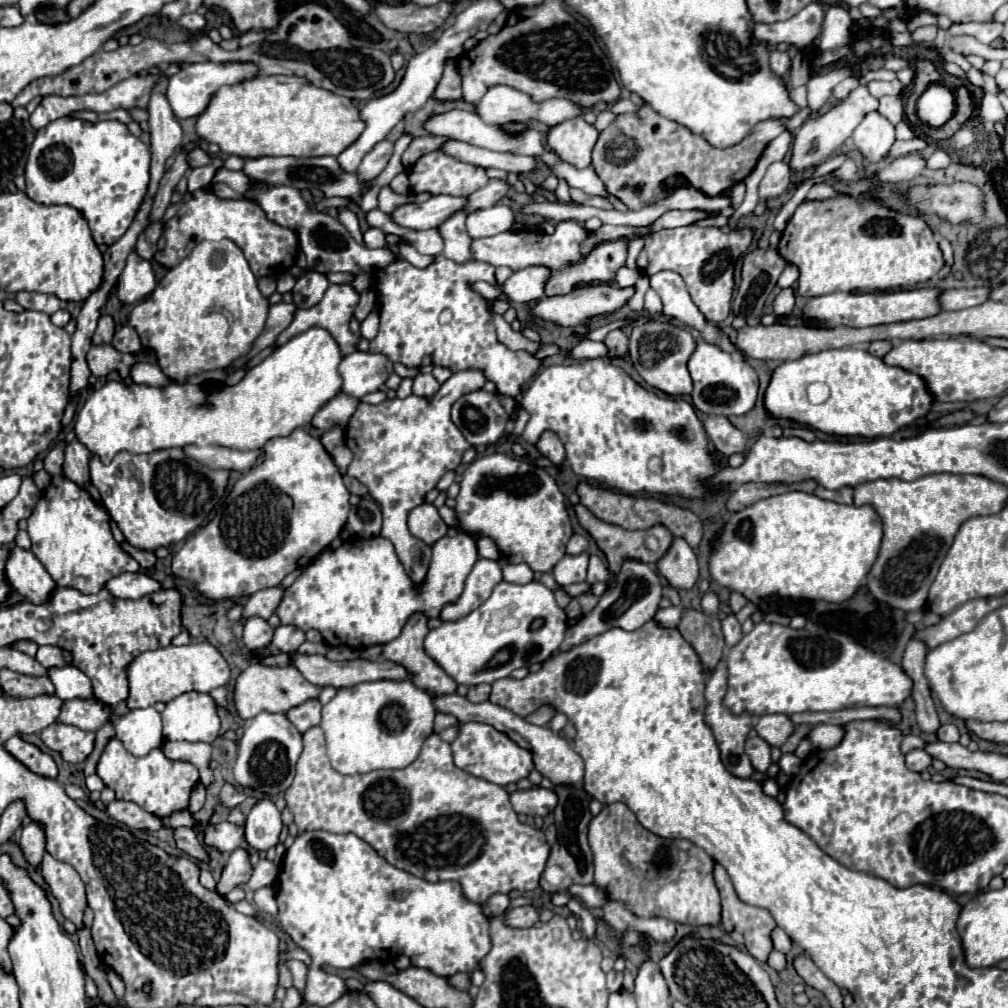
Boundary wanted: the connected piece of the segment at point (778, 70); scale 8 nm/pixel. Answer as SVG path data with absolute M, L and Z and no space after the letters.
M770 51L770 69L774 75L784 75L784 71L790 67L790 57L786 51Z

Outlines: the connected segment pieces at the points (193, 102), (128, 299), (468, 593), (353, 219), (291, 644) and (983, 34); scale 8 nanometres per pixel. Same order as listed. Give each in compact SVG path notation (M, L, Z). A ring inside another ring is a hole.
M208 61L208 63L184 65L180 73L170 77L166 97L168 97L168 103L170 103L170 107L172 107L172 111L174 111L174 115L178 119L196 117L196 115L200 115L206 109L206 105L210 103L212 93L218 87L252 79L252 77L256 77L256 73L258 73L258 69L254 69L254 65L242 65L242 63L224 63L224 65L218 65L218 63L210 63Z
M130 253L116 285L116 295L120 303L138 303L144 297L148 297L154 291L154 287L156 277L152 265L142 257L138 257L136 253Z
M478 559L464 583L464 591L460 593L460 597L456 601L446 603L442 607L440 619L458 621L462 617L466 617L468 613L478 609L478 605L482 605L482 601L486 601L486 597L490 597L490 589L494 589L494 585L498 585L498 581L502 581L500 563L494 559Z
M340 209L338 211L338 221L350 231L350 235L360 243L360 245L364 245L364 241L362 241L362 231L360 231L360 223L358 223L358 217L356 217L356 213L352 213L350 209Z
M280 625L274 631L272 647L278 651L284 651L284 653L290 653L290 651L296 651L304 641L306 641L306 635L302 629L292 627L292 625Z
M988 21L988 23L958 23L948 31L948 35L972 35L980 43L990 45L994 39L998 39L1002 35L1000 27L1002 25L992 23L992 21Z

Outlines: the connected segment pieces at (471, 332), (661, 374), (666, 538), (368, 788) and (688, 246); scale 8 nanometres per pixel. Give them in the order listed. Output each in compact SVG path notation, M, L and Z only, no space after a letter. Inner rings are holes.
M438 255L436 261L434 261L430 267L426 267L426 269L416 269L414 265L410 265L410 263L404 261L404 259L398 259L394 265L388 265L386 269L380 269L380 271L376 273L376 277L378 277L378 285L376 285L376 291L378 291L378 303L382 301L382 307L380 307L380 331L378 331L376 339L370 341L370 353L382 353L382 355L386 355L392 363L402 363L402 365L406 365L406 367L418 367L418 365L422 363L422 357L424 357L424 355L430 355L432 361L434 361L434 365L448 367L448 369L452 369L452 371L480 369L480 371L484 373L486 381L492 381L492 383L496 385L498 393L504 393L504 395L508 395L508 397L516 397L516 395L522 391L524 383L528 383L528 381L534 377L534 373L538 371L540 361L538 361L534 355L526 353L526 351L510 351L506 345L502 345L502 343L498 341L498 337L496 337L496 329L494 329L494 323L492 323L492 317L490 317L488 309L486 309L486 301L484 301L478 293L474 293L474 291L470 289L470 285L472 285L474 281L494 279L494 269L496 269L496 267L492 267L490 263L482 263L482 261L468 261L468 263L460 265L460 263L454 263L454 261L446 259L444 255ZM444 309L450 309L450 311L454 313L454 323L440 323L440 313L442 313Z
M648 321L632 327L628 353L634 369L650 387L660 389L668 395L688 395L692 393L688 359L694 353L694 349L696 349L696 339L690 331L664 321Z
M574 505L574 511L576 511L576 517L578 517L580 525L592 535L592 539L596 541L600 551L606 555L608 567L610 567L612 573L618 573L622 561L626 561L626 559L638 559L642 563L650 563L652 565L670 547L672 533L666 527L662 527L662 525L656 525L654 529L646 529L646 531L628 531L628 529L622 529L618 525L606 525L604 521L598 521L598 517L594 517L584 505Z
M312 727L304 733L304 751L296 765L296 777L284 797L294 815L294 823L298 825L298 833L354 833L372 845L382 859L402 871L432 883L458 881L464 897L478 905L488 901L494 893L510 893L512 889L526 893L538 889L540 875L550 855L550 845L544 841L542 831L518 821L504 787L470 777L470 773L458 769L452 761L450 743L444 743L436 733L424 741L418 759L404 769L342 775L334 771L328 761L322 729Z
M676 227L676 229L662 229L650 237L646 237L644 247L636 259L636 265L651 276L658 271L676 271L682 275L692 301L698 305L702 315L712 321L720 323L730 315L730 301L734 293L734 267L740 255L744 255L752 243L754 229L742 227L724 233L718 227Z

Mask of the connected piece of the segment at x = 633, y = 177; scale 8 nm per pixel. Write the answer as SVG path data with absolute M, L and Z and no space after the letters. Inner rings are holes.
M644 105L636 115L618 115L618 119L600 133L592 153L592 165L610 193L630 209L646 207L662 181L670 175L684 175L692 187L712 197L726 193L732 183L744 181L752 167L756 167L766 145L786 129L786 123L788 119L760 121L740 143L716 149L702 135L690 133L688 127L666 119L650 109L650 105Z

